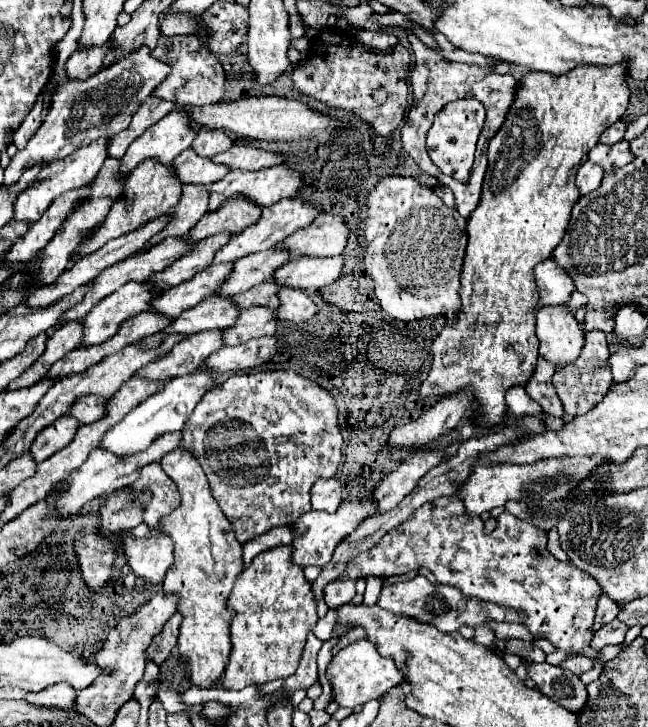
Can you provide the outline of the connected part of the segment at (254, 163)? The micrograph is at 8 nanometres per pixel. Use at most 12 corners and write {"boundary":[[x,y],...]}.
{"boundary":[[235,145],[211,157],[231,169],[259,171],[279,165],[283,155]]}

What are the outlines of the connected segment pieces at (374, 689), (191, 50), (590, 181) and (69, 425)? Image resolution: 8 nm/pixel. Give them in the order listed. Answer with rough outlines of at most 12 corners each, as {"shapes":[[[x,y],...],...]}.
{"shapes":[[[367,639],[339,651],[325,677],[339,707],[403,681]],[[197,35],[159,37],[173,71],[153,95],[177,107],[219,103],[225,71]],[[591,161],[577,171],[581,195],[601,185],[603,169]],[[69,415],[45,427],[29,453],[41,463],[71,443],[79,423]]]}

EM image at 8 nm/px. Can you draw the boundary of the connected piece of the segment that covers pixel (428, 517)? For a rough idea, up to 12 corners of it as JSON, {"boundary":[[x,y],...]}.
{"boundary":[[437,497],[327,583],[427,567],[467,597],[523,609],[559,651],[589,647],[597,581],[507,511],[487,535]]}

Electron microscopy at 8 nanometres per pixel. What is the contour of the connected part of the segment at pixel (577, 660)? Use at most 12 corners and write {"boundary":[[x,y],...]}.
{"boundary":[[573,655],[561,661],[563,669],[581,675],[593,667],[587,657]]}

